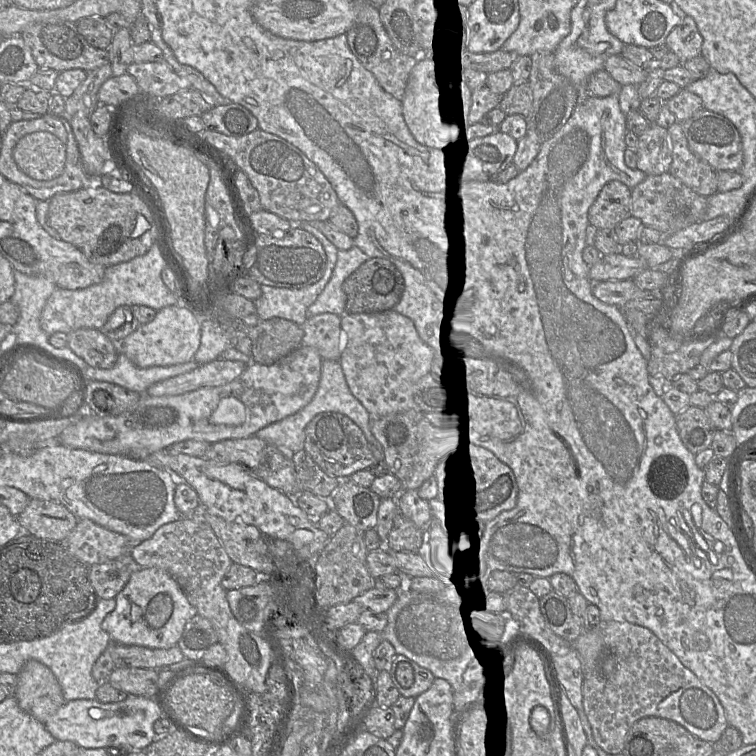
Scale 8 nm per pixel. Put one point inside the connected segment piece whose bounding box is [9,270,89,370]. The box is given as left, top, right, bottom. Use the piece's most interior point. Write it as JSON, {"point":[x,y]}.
{"point":[30,295]}

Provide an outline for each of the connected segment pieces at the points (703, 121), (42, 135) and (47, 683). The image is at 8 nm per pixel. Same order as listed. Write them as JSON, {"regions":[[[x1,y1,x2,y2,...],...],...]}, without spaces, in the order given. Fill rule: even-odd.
{"regions":[[[707,109,697,111,682,122,690,150,716,171,741,171,743,166,743,144,741,135,726,117]],[[33,132,16,143,13,159,28,177,49,181,60,176,64,170,66,145,49,132]],[[28,660,17,679,14,697,19,707,43,724,66,702,52,671,37,660]]]}

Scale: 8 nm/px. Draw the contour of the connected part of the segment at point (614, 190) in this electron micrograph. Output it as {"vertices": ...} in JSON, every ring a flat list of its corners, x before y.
{"vertices":[[612,180,603,186,588,211,590,225,603,230,614,229,619,222,629,216,631,216,631,189,617,180]]}

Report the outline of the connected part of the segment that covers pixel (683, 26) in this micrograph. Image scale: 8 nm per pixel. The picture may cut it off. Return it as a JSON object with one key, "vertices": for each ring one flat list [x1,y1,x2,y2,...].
{"vertices":[[682,15,681,22,671,30,665,44,685,62,701,54,703,37,695,20,691,16]]}

